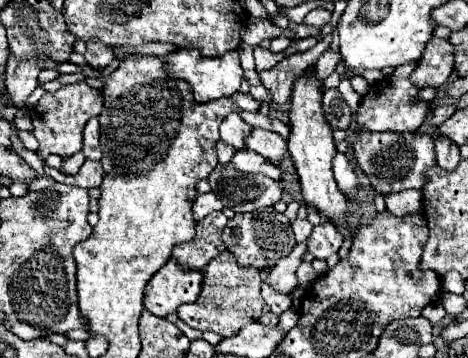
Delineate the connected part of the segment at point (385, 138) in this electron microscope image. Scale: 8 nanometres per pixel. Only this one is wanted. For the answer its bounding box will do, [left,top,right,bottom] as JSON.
[352,133,436,193]

